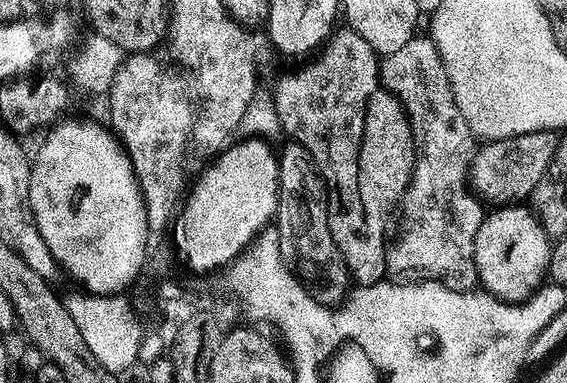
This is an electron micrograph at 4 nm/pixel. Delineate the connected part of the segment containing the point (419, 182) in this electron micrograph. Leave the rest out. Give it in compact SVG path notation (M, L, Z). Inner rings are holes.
M413 36L406 44L402 44L402 48L398 48L398 52L390 52L380 58L380 82L402 104L412 129L416 149L416 163L412 169L412 178L408 181L408 191L404 193L394 233L387 243L387 277L401 284L440 282L451 290L471 290L478 282L474 240L486 213L480 199L472 193L468 185L468 169L472 156L478 149L478 142L472 137L469 119L467 122L460 111L463 110L461 103L454 100L454 92L450 88L450 80L446 76L446 68L442 64L438 48L431 37L420 37Z

